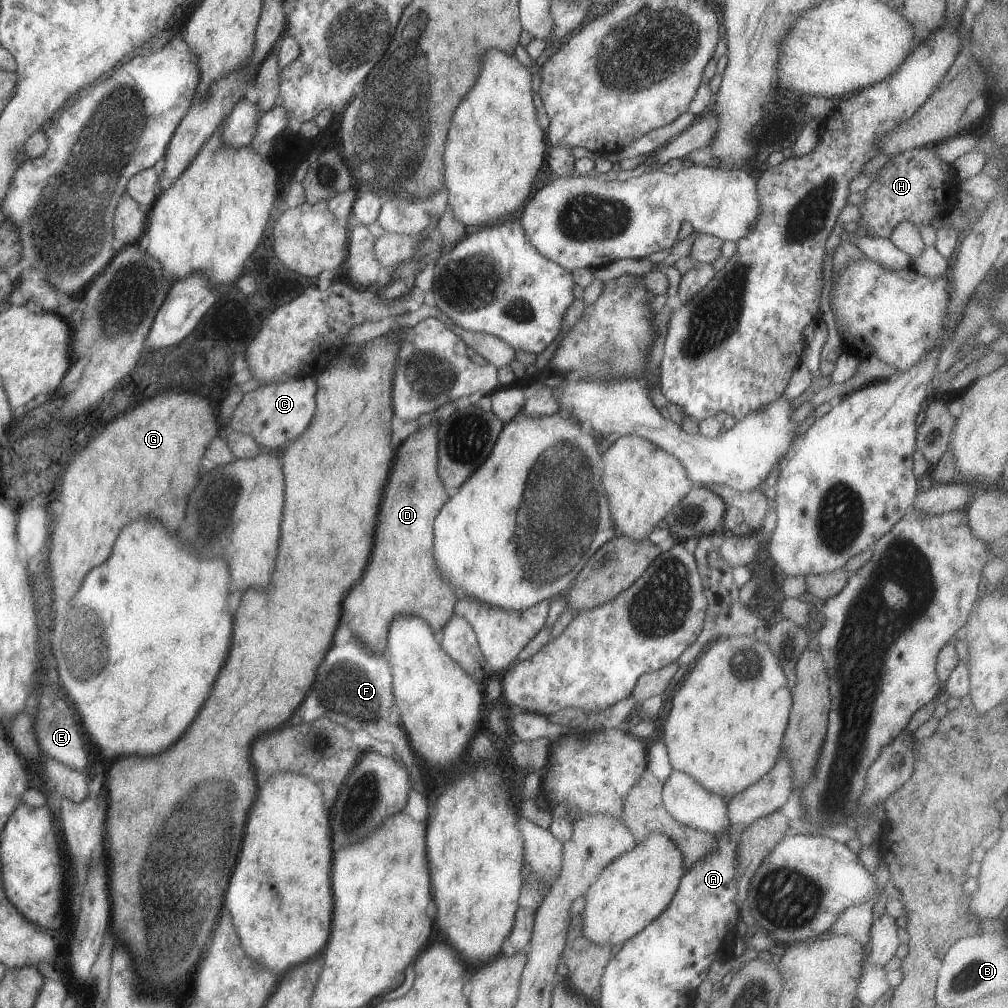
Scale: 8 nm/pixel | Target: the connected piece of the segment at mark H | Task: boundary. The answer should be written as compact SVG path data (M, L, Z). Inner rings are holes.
M920 147L910 149L900 154L893 155L891 160L887 162L883 168L878 170L875 181L866 189L864 205L860 207L862 218L858 221L860 231L866 235L874 235L888 239L890 233L901 222L913 222L918 228L922 225L930 225L929 221L934 216L943 216L949 210L949 202L947 200L946 191L950 180L954 178L950 172L951 166L943 163L935 155L935 149L928 147Z

